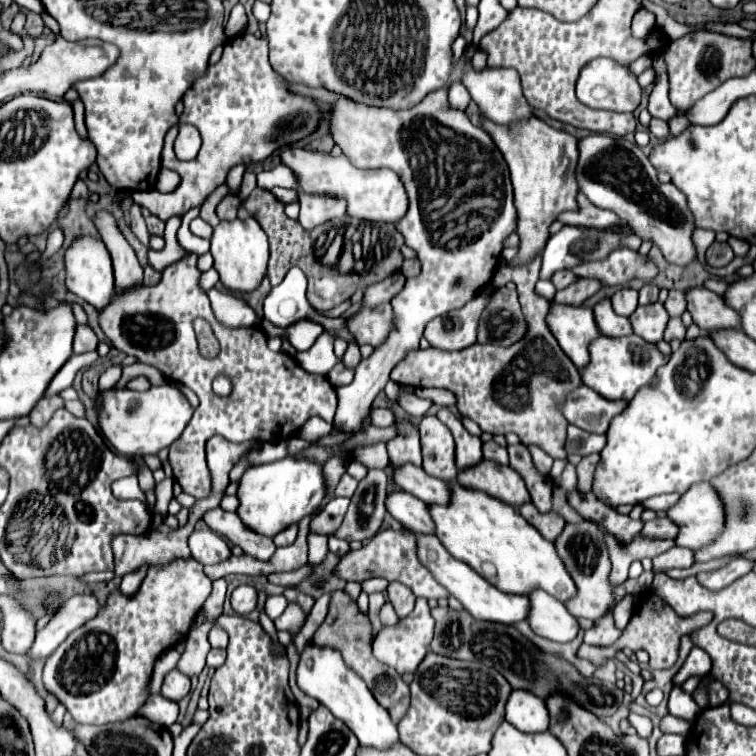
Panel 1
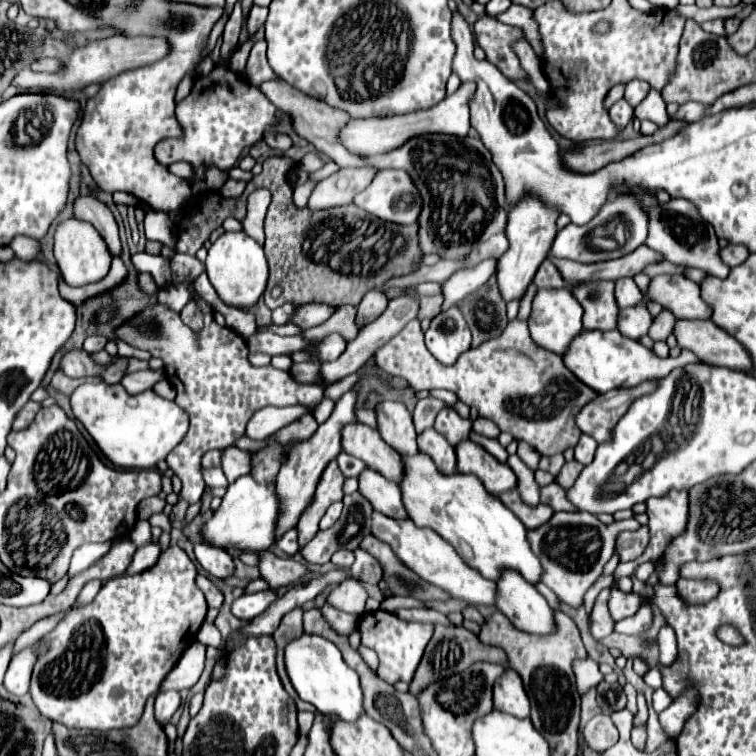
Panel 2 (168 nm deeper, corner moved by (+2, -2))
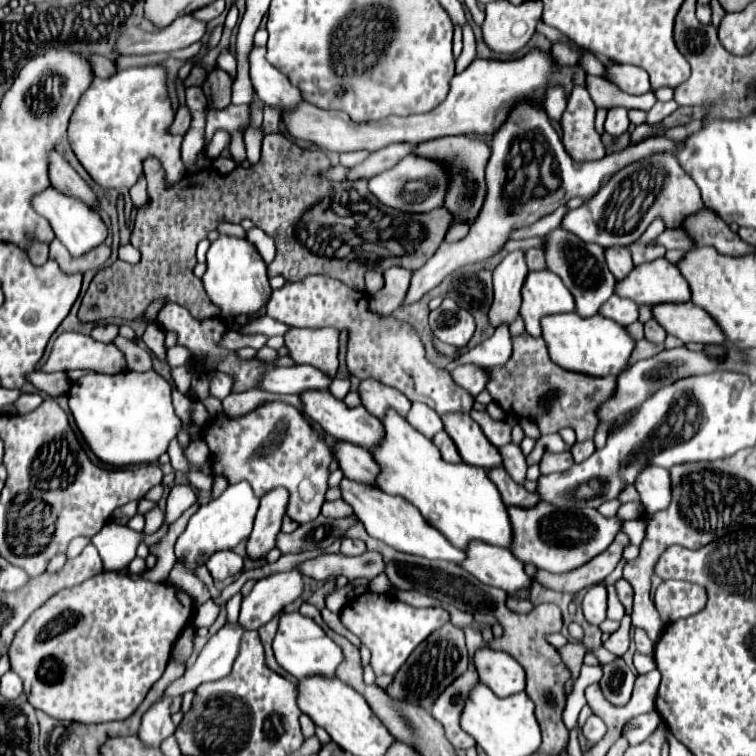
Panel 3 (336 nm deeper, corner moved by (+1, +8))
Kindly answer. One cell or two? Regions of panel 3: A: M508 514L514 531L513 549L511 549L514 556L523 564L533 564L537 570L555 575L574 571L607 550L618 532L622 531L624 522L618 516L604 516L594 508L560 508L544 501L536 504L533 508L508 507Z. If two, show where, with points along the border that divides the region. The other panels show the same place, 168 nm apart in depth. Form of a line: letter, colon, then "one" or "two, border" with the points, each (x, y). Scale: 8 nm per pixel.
A: one

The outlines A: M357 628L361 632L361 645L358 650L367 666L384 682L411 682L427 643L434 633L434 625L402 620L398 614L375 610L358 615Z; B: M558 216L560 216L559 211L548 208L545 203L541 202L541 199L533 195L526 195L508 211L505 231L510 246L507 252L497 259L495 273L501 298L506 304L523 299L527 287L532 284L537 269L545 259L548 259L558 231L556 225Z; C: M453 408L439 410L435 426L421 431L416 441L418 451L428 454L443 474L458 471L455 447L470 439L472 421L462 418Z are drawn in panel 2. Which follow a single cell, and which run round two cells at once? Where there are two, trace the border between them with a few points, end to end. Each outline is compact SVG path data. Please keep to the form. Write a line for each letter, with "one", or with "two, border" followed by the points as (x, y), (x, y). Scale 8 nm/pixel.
A: two, border (361, 644), (370, 648), (378, 657), (376, 672)
B: one
C: two, border (435, 426), (444, 435), (446, 441), (454, 447)

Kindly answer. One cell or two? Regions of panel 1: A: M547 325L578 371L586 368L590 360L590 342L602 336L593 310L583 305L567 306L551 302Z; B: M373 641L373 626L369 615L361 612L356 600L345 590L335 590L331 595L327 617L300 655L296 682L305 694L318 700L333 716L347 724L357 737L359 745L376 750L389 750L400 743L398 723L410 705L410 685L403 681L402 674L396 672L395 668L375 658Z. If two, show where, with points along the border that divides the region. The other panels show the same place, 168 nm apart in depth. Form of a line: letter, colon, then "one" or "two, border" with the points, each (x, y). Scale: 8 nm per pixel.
A: one
B: two, border (311, 642), (318, 647), (334, 648), (397, 725)

